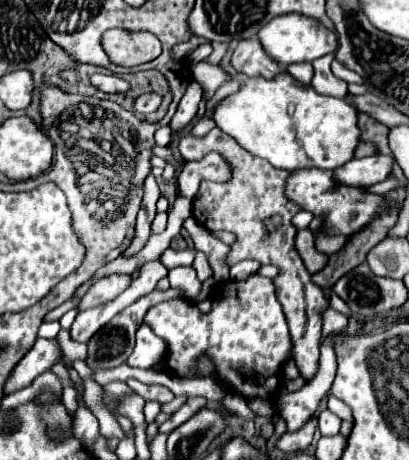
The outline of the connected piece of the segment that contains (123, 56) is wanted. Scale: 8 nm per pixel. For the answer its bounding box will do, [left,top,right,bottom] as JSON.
[102,30,160,66]

